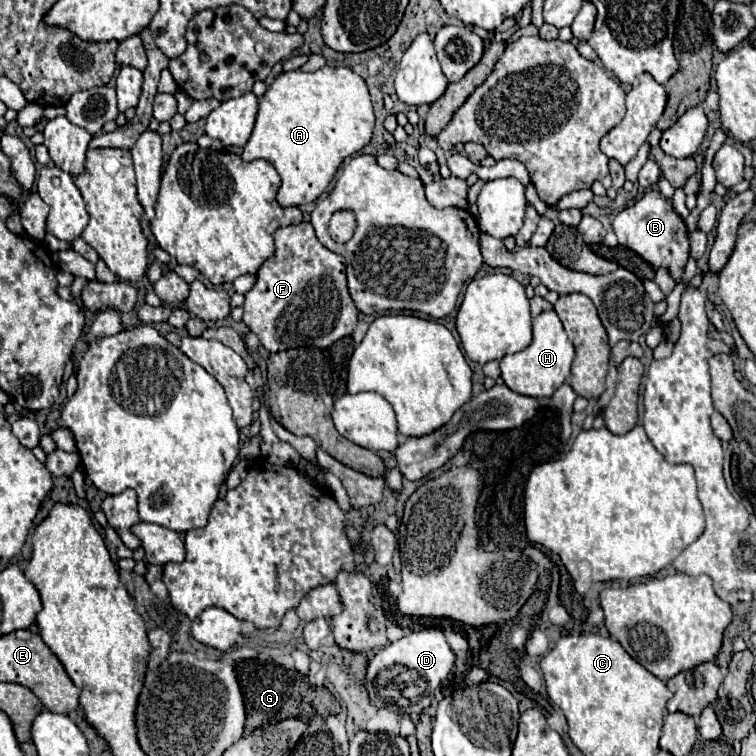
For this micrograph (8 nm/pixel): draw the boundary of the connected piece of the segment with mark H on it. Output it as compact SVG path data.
M555 310L541 312L533 320L533 342L525 350L517 354L507 354L501 360L501 378L517 394L525 394L533 398L553 396L553 392L565 384L565 378L571 372L573 356L575 356L573 344L567 338L557 312Z

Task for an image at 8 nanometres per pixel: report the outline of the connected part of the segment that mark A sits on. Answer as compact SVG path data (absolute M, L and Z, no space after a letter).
M323 66L315 72L291 70L279 74L265 92L265 96L259 100L257 122L249 142L243 148L241 158L245 162L253 162L259 158L271 162L281 176L277 202L281 206L301 206L305 202L315 202L329 186L341 162L371 142L373 126L375 126L375 114L367 84L351 68Z

